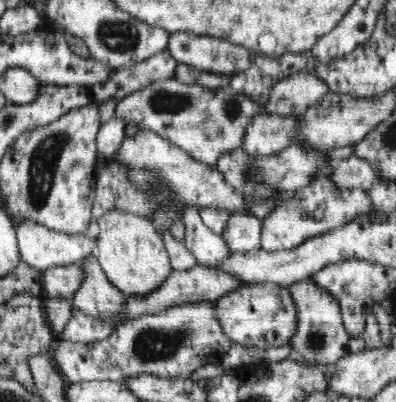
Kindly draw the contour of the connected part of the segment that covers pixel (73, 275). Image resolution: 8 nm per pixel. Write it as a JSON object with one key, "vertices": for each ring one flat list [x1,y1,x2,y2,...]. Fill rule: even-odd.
{"vertices":[[80,263,50,267,41,272,43,297,72,299,82,284]]}

